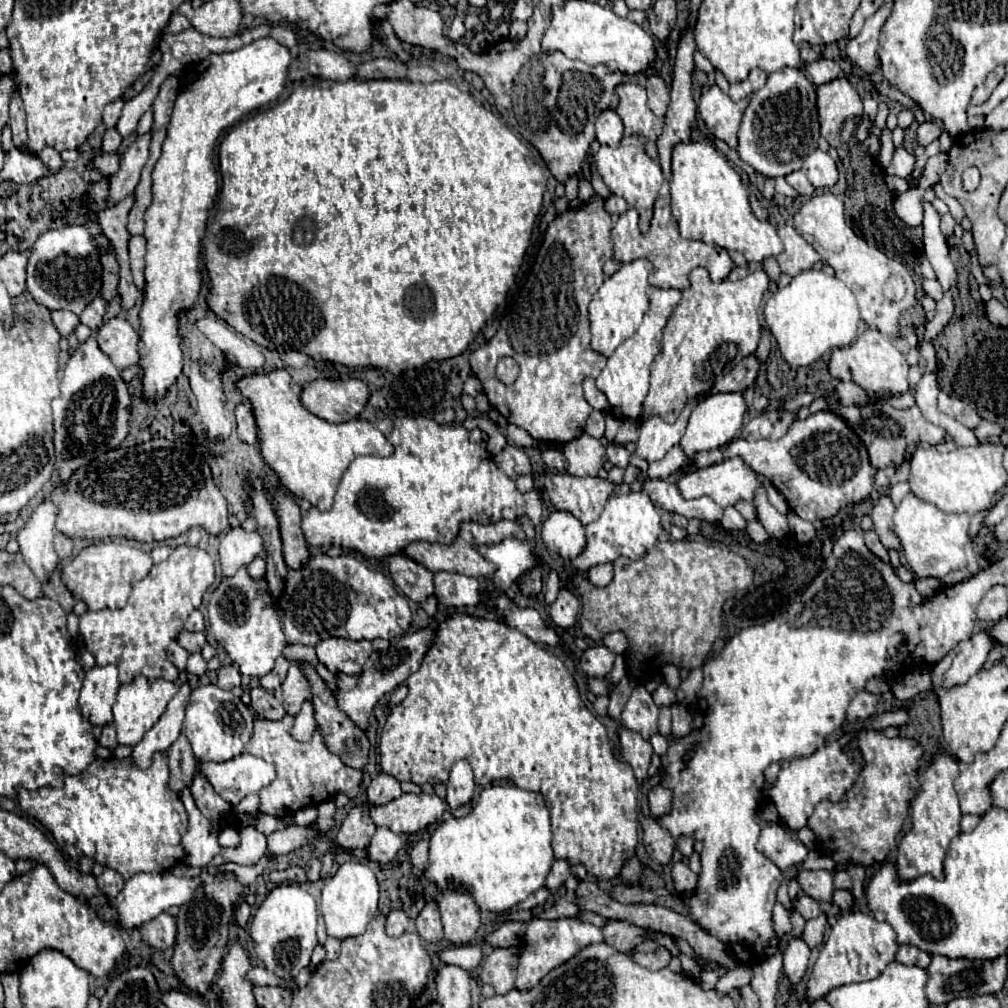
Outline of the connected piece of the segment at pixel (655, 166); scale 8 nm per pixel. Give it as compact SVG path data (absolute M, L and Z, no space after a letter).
M629 136L629 138L623 138L617 148L601 146L599 152L593 156L595 162L597 162L597 170L603 178L603 182L607 184L607 188L615 196L625 198L629 208L635 208L639 212L639 230L643 234L647 234L647 230L649 230L649 222L651 222L651 216L653 216L653 202L655 202L657 192L663 184L661 166L659 166L659 162L649 158L645 146L647 146L647 138Z

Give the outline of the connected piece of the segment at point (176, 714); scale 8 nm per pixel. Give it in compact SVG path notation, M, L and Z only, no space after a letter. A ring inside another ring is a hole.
M183 684L175 694L175 698L167 704L167 710L163 712L159 722L143 736L143 740L137 746L133 746L133 752L131 752L133 764L137 764L139 768L151 766L153 754L167 752L169 746L179 738L189 692L191 692L189 684Z

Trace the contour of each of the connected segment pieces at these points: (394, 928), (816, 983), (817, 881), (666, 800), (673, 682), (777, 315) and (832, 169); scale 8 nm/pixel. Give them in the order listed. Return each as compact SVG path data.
M393 910L387 916L387 934L389 936L401 936L409 926L409 918L403 910Z
M844 912L837 918L819 952L819 958L807 982L807 998L817 1000L823 998L831 988L873 980L889 962L895 960L895 952L895 930L887 922L877 922L873 916L863 912Z
M799 870L797 872L797 882L801 890L811 896L813 900L821 902L831 902L833 896L833 874L827 870Z
M655 786L649 792L649 806L651 806L651 814L655 816L667 814L671 808L671 790L665 790L663 786Z
M663 664L661 674L663 674L665 682L667 682L671 688L677 688L677 686L679 686L681 678L679 678L679 668L677 668L677 666L673 666L673 664Z
M803 270L803 272L799 272L785 288L779 288L767 300L763 314L765 314L767 328L771 330L773 338L777 340L783 358L791 366L809 366L809 364L817 362L825 352L849 346L857 338L859 320L861 320L855 294L841 280L837 280L835 276L827 276L823 270Z
M815 150L803 160L801 172L817 190L827 190L837 182L837 166L827 152Z

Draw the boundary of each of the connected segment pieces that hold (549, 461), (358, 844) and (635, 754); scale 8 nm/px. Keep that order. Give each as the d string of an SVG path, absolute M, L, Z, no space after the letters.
M549 448L549 450L543 450L541 452L541 458L543 462L549 466L549 468L555 468L559 472L565 470L565 456L561 450L555 450L555 448Z
M363 802L363 804L357 804L349 810L347 818L339 826L335 840L339 846L345 846L349 850L367 848L373 834L375 834L375 822L369 814L369 804Z
M621 728L619 730L619 748L621 748L621 756L625 762L631 764L635 778L647 780L647 770L649 770L649 762L651 762L651 744L647 740L643 740L639 736L639 732Z

